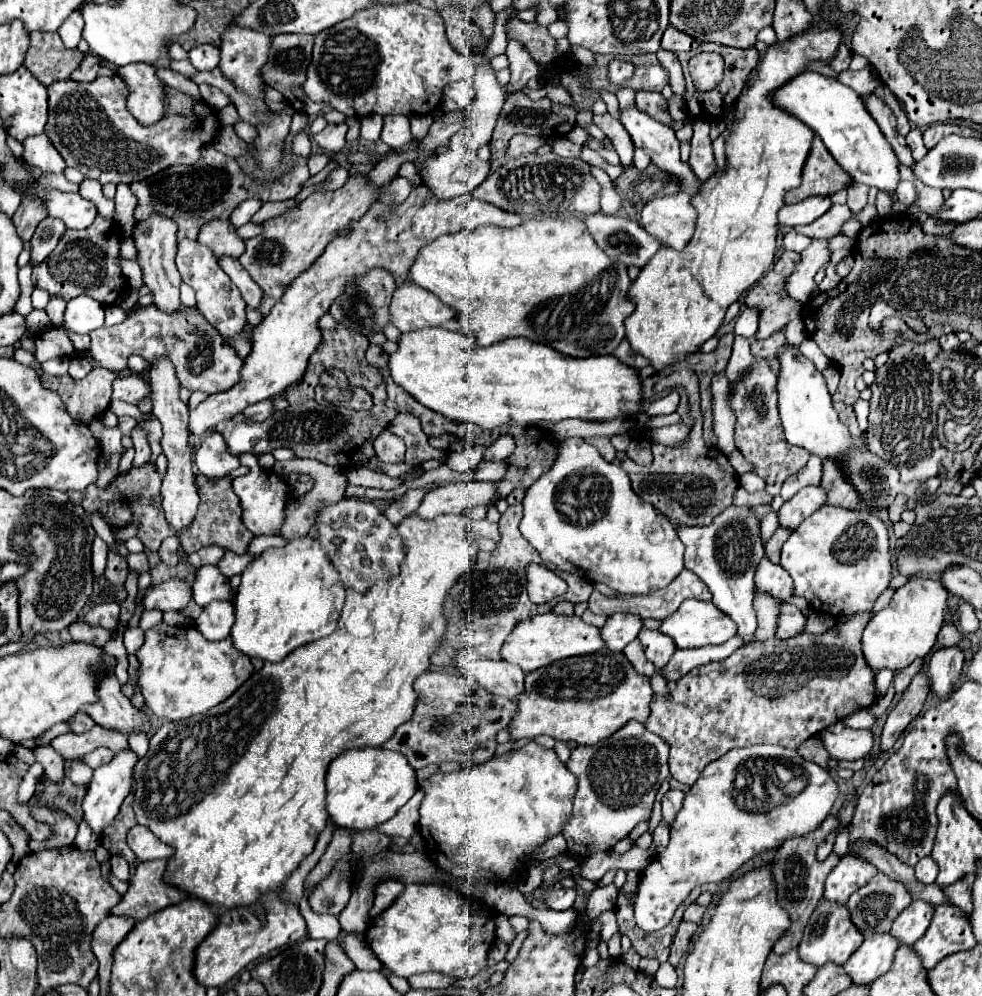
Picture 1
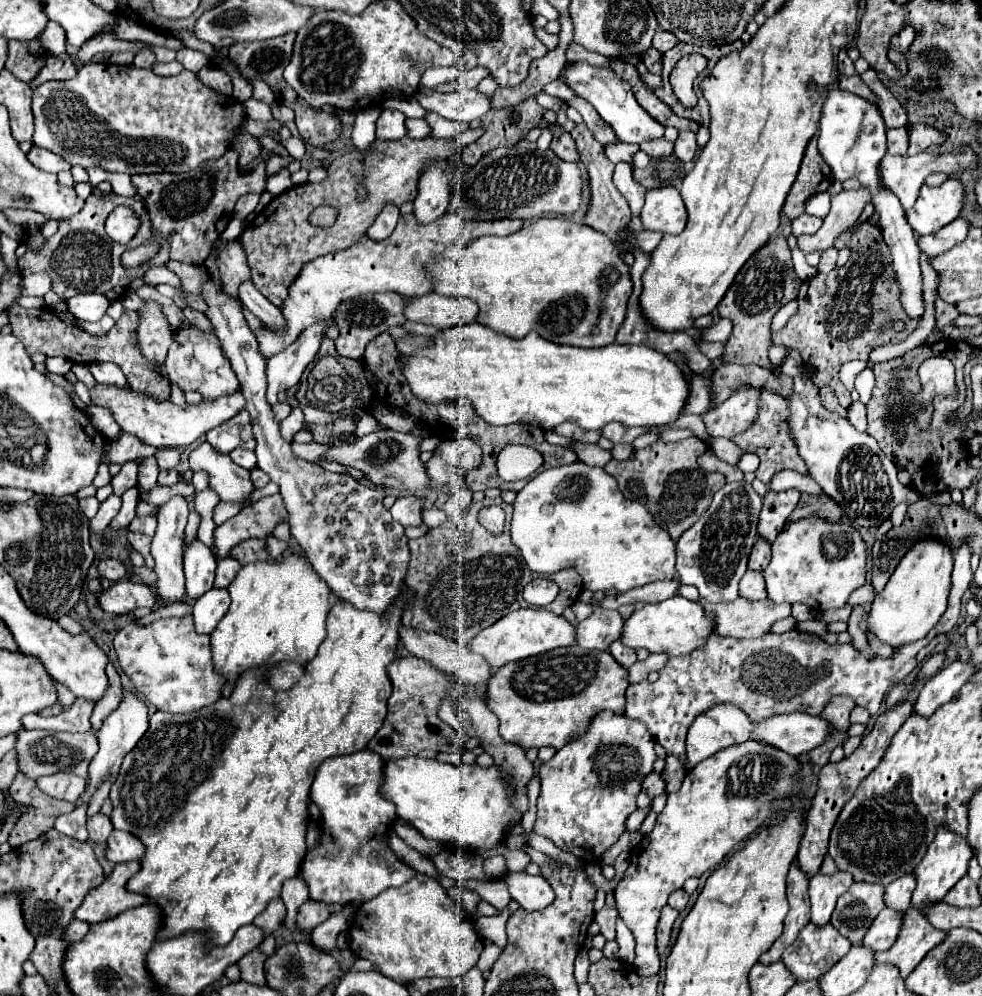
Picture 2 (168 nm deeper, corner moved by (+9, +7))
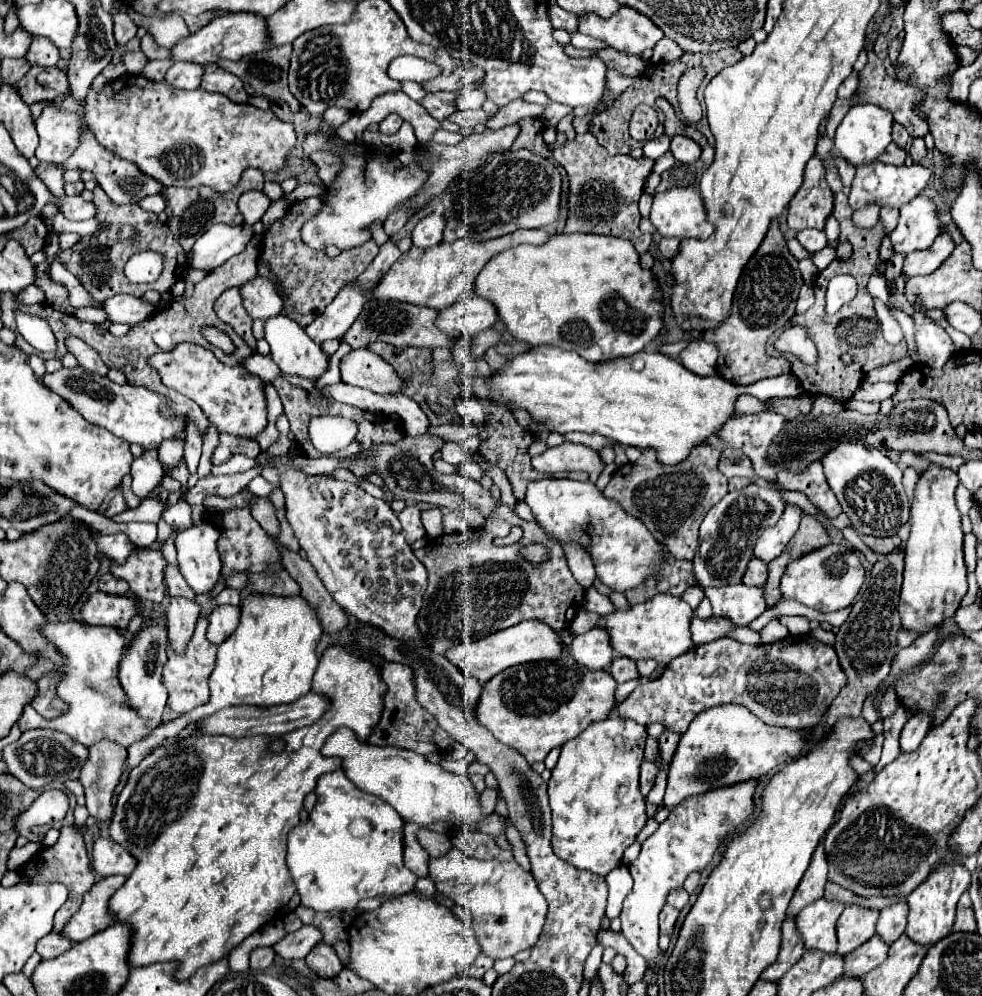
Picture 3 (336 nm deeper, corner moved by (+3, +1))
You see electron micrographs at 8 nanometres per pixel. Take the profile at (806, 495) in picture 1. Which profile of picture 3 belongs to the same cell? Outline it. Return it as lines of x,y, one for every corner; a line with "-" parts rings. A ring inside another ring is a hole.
787,505
783,511
783,517
777,521
777,525
767,527
761,537
755,543
755,557
763,559
763,561
773,561
775,557
781,555
781,551
785,549
785,545
789,543
789,539
795,535
799,521
801,521
801,507
797,505

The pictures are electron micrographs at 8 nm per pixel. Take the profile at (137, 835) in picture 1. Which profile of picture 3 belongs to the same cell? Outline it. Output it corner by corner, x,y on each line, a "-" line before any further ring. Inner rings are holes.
99,837
93,845
93,869
101,877
125,875
129,877
137,867
137,859
109,837

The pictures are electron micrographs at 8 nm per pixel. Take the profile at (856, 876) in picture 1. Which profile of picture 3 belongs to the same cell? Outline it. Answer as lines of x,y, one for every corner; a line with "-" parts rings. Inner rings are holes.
817,899
811,905
807,905
797,915
797,929
803,937
803,943
807,949
821,949
825,953
835,953
835,925
839,915
843,913
845,903
841,901
829,901
829,899

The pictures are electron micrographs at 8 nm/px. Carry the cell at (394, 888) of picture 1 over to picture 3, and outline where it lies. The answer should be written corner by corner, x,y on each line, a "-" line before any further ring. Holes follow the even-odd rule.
343,769
327,773
317,781
317,803
307,823
289,833
287,867
301,895
301,905
315,911
349,911
359,901
379,895
405,895
415,889
417,875
403,865
403,819
391,805
375,795
363,793
349,781

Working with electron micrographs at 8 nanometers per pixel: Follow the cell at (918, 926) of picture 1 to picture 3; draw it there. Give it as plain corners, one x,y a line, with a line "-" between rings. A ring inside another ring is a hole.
873,935
867,943
863,943
855,953
847,955
847,969
843,975
853,975
853,977
863,977
871,969
879,967
889,953
889,947
881,937

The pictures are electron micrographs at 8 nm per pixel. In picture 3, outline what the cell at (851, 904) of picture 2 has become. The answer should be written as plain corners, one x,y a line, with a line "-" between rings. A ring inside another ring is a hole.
847,905
837,921
839,953
847,955
875,935
875,925
879,919
877,909
867,909
861,905

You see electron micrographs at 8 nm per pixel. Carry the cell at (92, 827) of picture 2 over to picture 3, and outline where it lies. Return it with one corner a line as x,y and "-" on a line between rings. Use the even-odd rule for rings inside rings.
107,737
89,747
89,759
87,765
83,765
83,777
79,781
85,787
89,815
97,825
113,819
111,795
121,779
125,757
127,749

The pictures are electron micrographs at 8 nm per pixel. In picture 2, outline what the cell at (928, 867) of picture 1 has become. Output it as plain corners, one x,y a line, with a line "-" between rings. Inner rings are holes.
903,875
901,879
893,881
891,885
885,887
885,907
905,913
909,903
911,903
911,893
915,887
915,877
913,875

